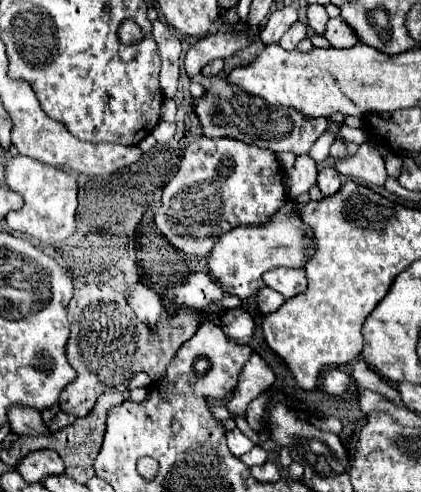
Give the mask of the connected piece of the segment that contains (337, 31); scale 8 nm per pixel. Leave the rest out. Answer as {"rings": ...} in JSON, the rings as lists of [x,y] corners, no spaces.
{"rings":[[[332,18],[328,20],[324,38],[334,46],[334,48],[352,48],[356,46],[360,40],[356,36],[356,32],[342,20],[342,18]]]}

